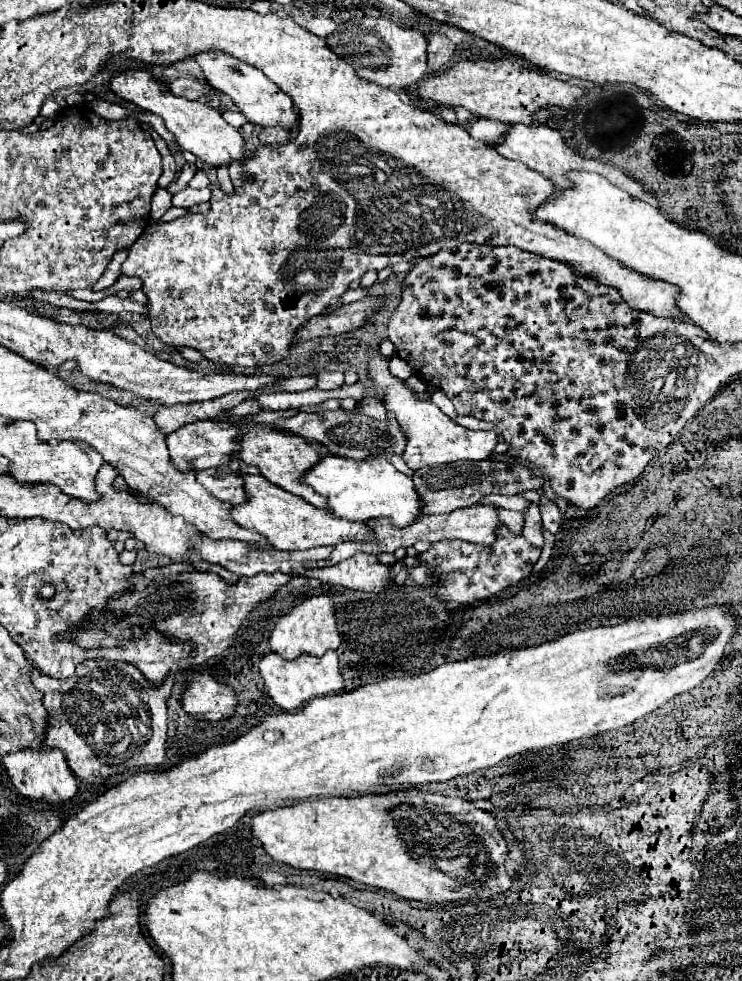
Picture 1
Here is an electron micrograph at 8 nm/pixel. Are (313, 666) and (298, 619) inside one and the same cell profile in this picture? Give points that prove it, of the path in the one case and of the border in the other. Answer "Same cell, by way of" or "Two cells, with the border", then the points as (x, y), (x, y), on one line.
Two cells, with the border (270, 650), (290, 660), (296, 659), (301, 653), (322, 657), (327, 651), (337, 650)

